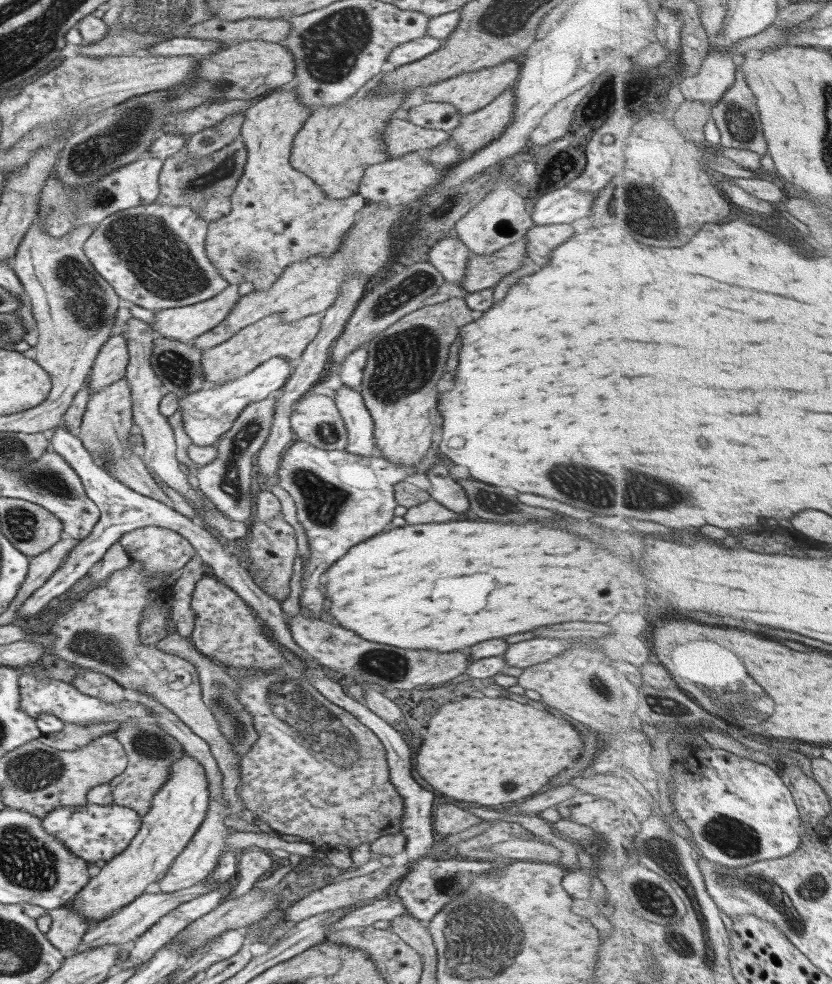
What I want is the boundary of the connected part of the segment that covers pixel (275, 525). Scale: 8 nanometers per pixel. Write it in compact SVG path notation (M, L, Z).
M282 513L273 517L273 522L248 522L248 533L240 542L241 551L245 556L248 567L246 571L252 581L271 598L279 603L289 594L289 578L293 558L298 554L294 529L285 522Z

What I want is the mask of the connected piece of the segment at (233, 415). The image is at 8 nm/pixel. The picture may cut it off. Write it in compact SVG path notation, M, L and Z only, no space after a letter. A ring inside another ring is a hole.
M273 357L225 384L205 386L197 392L177 397L176 405L181 411L182 427L185 434L197 446L215 445L216 440L233 424L245 405L268 398L269 395L276 394L283 387L292 373L293 365L294 362L289 362L286 358Z

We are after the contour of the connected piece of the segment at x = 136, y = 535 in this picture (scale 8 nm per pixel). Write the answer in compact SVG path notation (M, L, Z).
M147 526L131 530L117 540L132 562L138 562L147 572L179 573L187 561L195 556L194 548L186 538L173 529Z

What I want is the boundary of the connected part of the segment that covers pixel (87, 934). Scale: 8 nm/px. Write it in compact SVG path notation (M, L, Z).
M205 879L196 882L194 885L188 886L187 888L171 891L168 893L144 893L134 898L129 904L121 907L119 911L107 916L101 922L95 923L89 926L80 938L80 946L77 949L70 951L61 951L64 959L73 954L77 954L80 951L85 951L89 948L101 948L102 946L113 946L119 945L125 947L129 943L132 943L137 936L143 934L149 926L154 922L157 922L163 915L167 914L170 910L175 907L191 900L192 898L197 898L206 892L209 892L214 888Z

